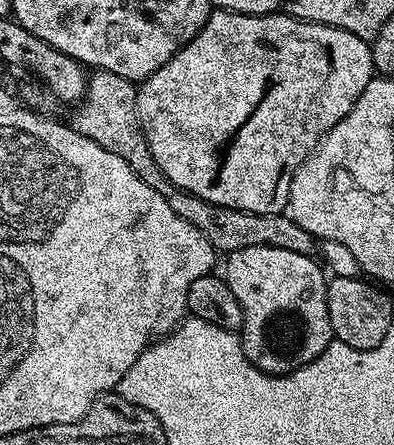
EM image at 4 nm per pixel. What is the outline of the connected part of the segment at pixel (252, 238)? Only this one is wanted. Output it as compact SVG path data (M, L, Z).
M102 69L90 72L85 87L85 97L76 102L71 118L71 124L79 135L87 135L99 147L111 151L111 155L119 155L123 163L127 163L147 183L147 187L155 187L167 203L171 203L171 211L179 215L179 219L187 219L191 227L199 227L203 235L212 243L218 254L228 255L239 251L243 247L283 247L283 251L312 254L315 249L315 239L299 223L295 223L287 215L281 213L248 213L231 207L223 207L215 203L207 203L171 183L167 175L155 163L151 151L147 147L147 139L141 130L139 115L137 114L137 90L134 82L123 79L114 73Z

